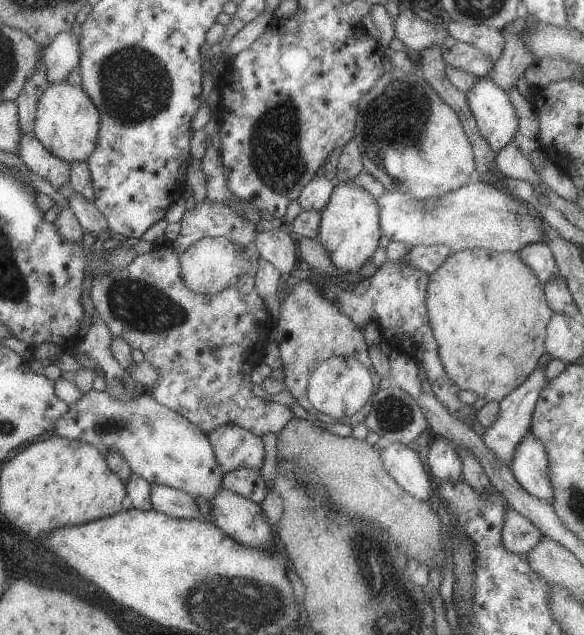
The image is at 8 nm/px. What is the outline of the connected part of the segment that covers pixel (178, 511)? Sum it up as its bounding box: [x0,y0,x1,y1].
[151,486,201,520]

